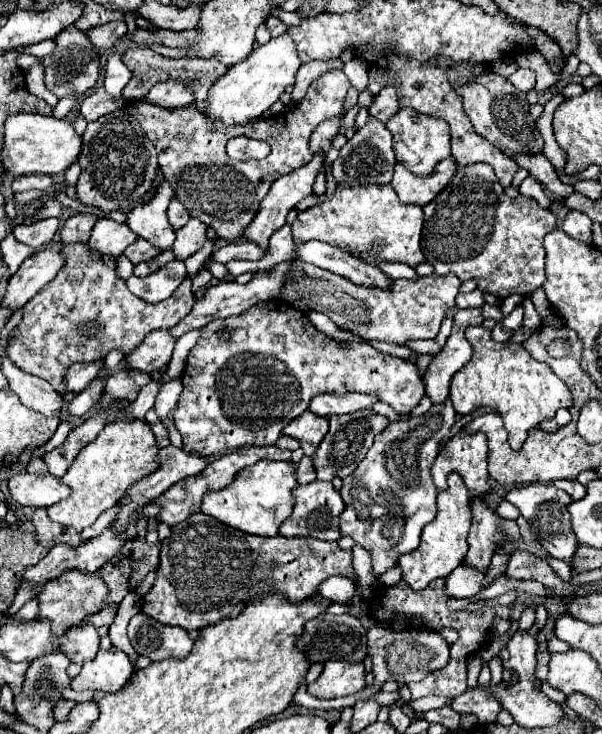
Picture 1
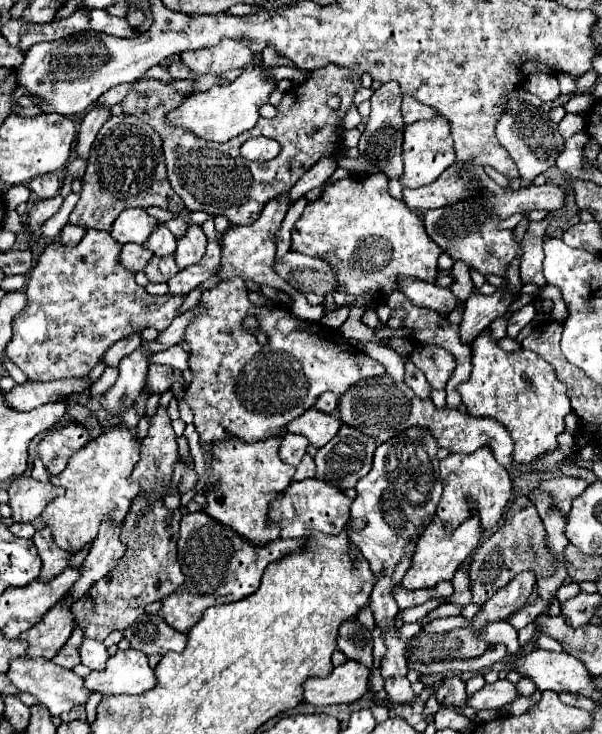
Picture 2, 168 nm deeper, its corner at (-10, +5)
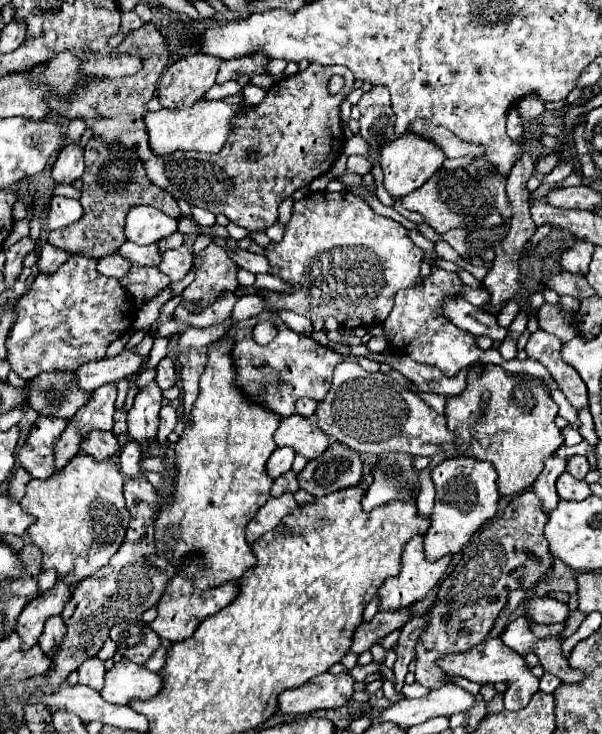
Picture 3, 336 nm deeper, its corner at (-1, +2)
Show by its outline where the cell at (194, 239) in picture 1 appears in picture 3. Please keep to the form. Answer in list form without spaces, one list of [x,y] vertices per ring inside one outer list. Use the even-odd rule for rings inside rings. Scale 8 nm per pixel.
[[[185,245],[177,249],[169,249],[161,253],[161,257],[163,257],[163,263],[159,265],[159,271],[165,273],[171,281],[181,281],[193,267],[193,255]]]

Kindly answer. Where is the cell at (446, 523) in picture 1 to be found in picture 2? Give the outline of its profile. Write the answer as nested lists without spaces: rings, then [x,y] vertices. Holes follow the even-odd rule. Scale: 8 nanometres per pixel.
[[[470,510],[470,516],[454,530],[446,530],[444,522],[434,516],[432,522],[424,528],[424,534],[420,536],[416,544],[416,552],[412,554],[412,564],[406,570],[406,576],[402,580],[404,588],[416,590],[416,588],[432,588],[442,580],[452,580],[456,568],[472,554],[472,550],[478,546],[480,536],[482,536],[482,526],[480,526],[480,516],[474,514],[476,510]]]

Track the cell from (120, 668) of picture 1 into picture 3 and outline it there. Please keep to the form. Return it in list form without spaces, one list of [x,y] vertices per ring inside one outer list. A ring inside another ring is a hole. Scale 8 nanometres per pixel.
[[[121,659],[105,673],[101,697],[113,705],[129,705],[131,701],[147,701],[163,689],[163,677],[151,673],[145,665]]]

